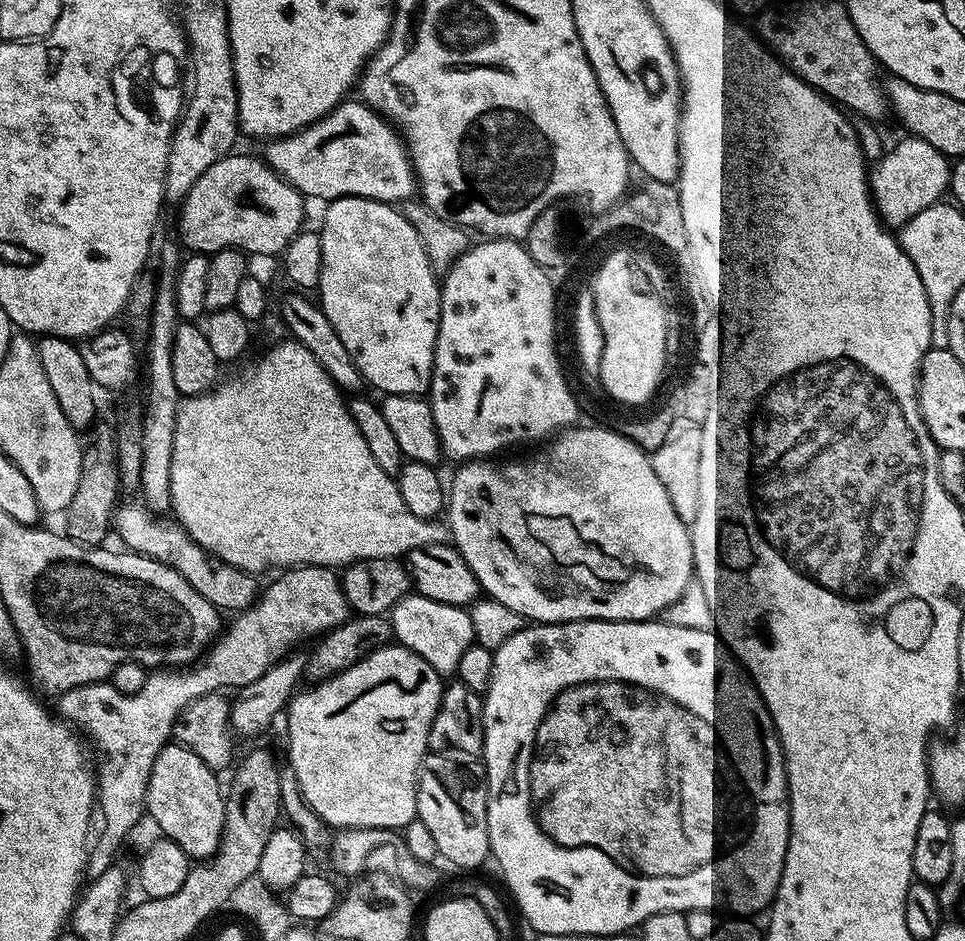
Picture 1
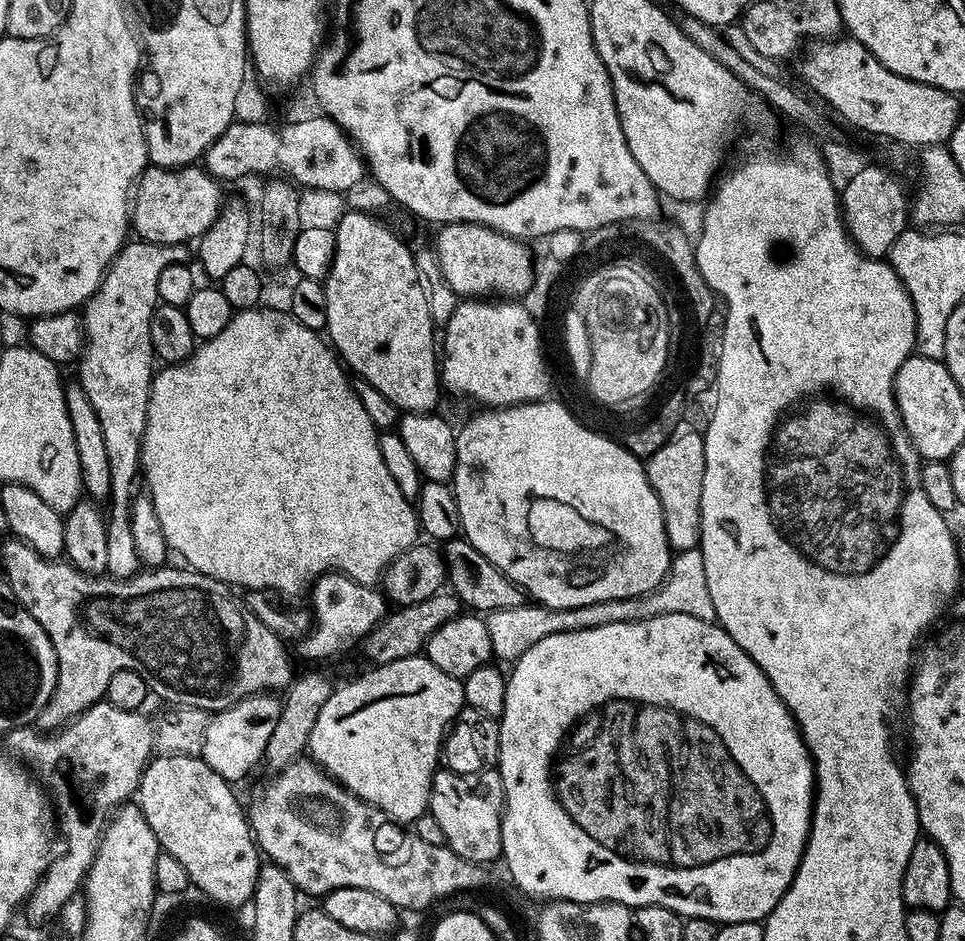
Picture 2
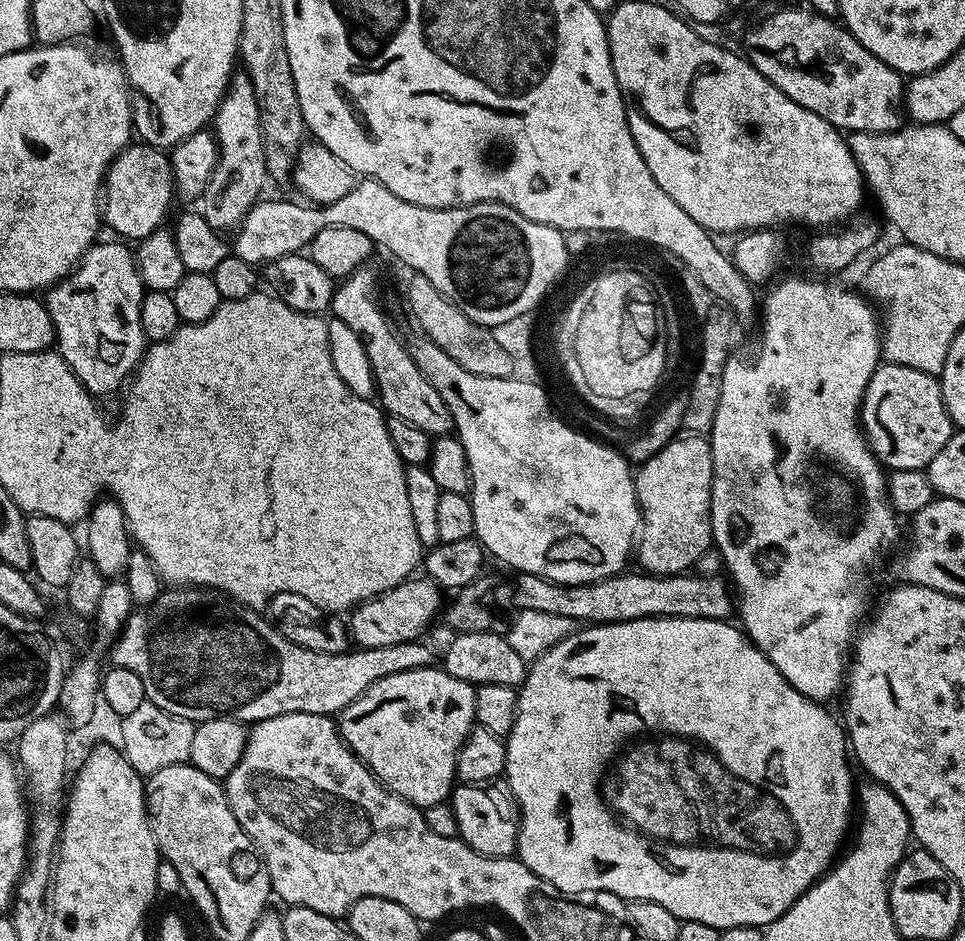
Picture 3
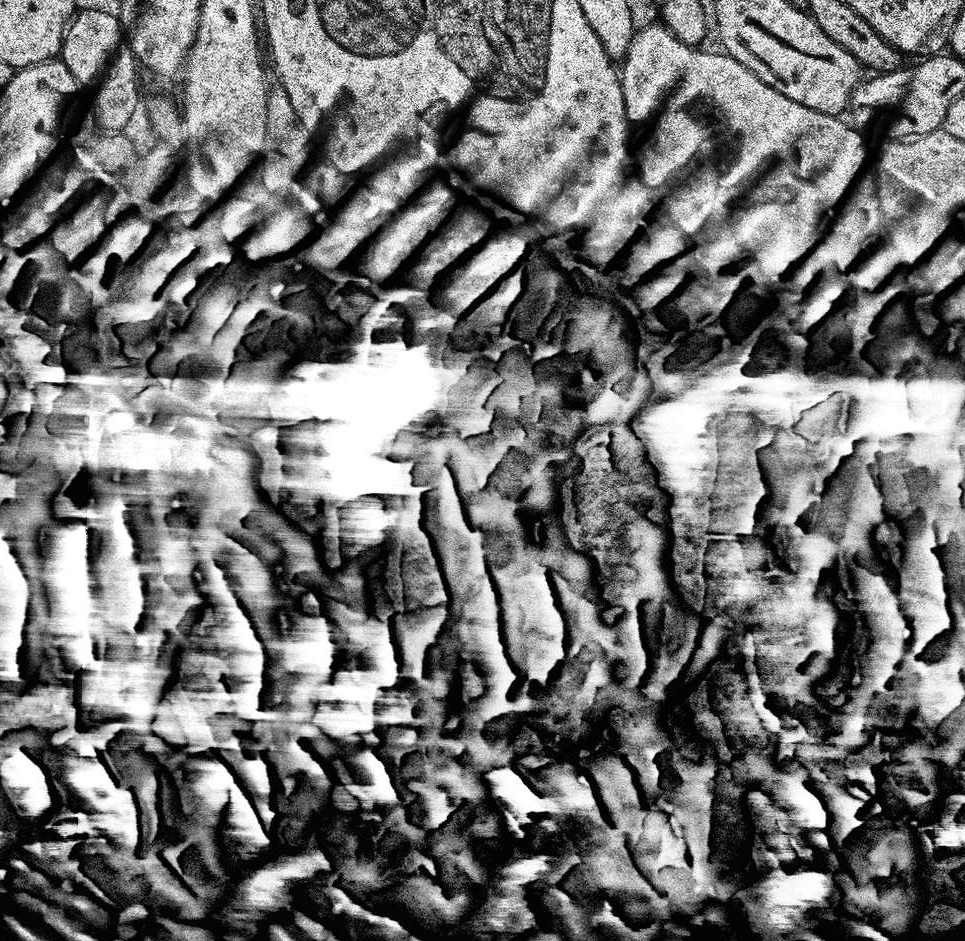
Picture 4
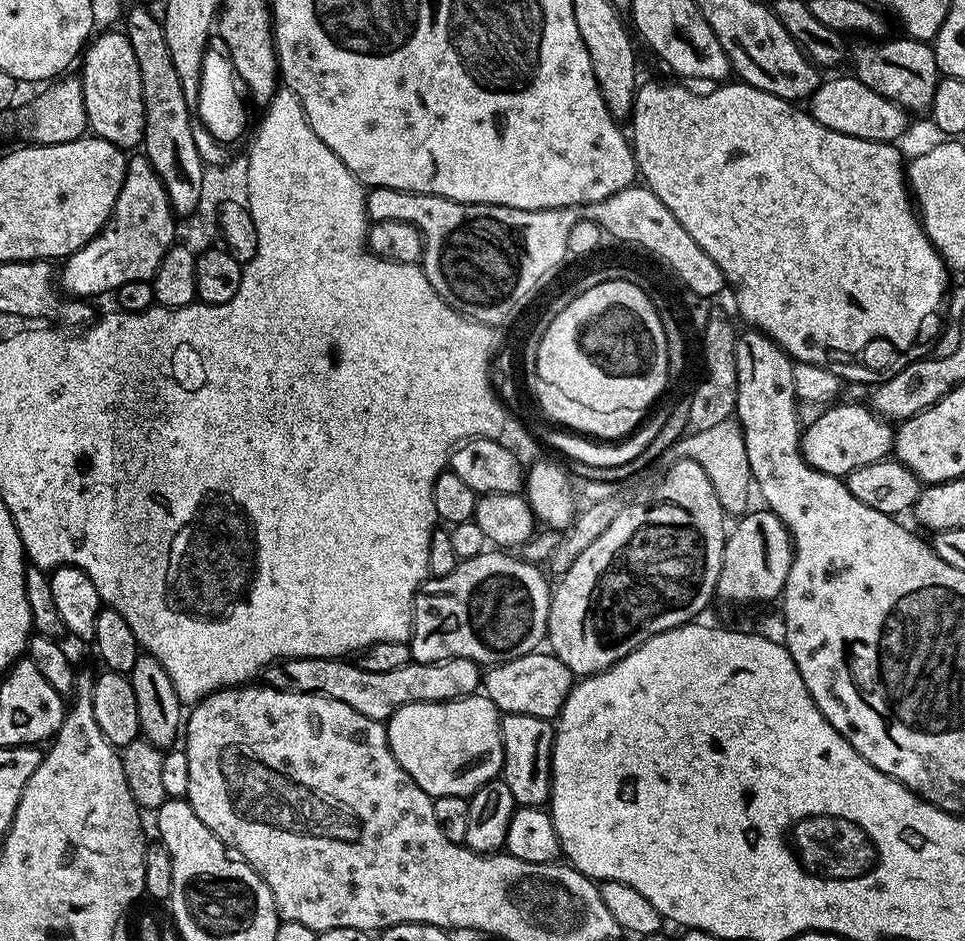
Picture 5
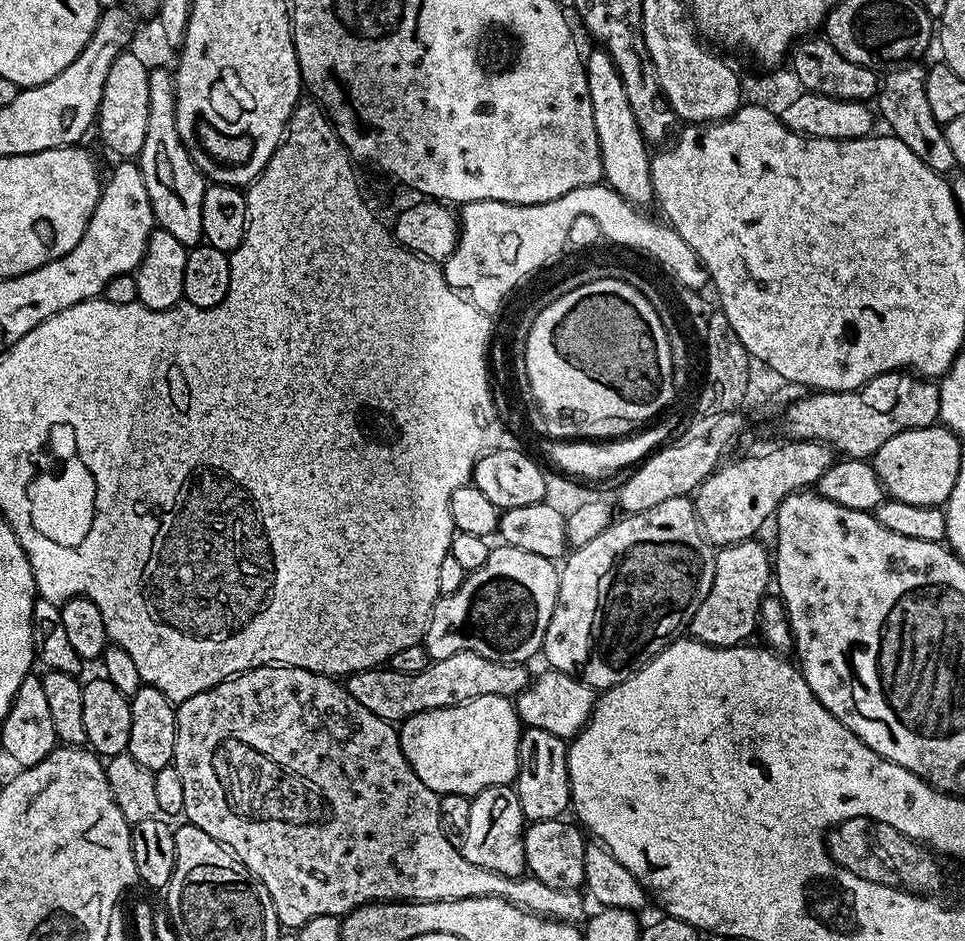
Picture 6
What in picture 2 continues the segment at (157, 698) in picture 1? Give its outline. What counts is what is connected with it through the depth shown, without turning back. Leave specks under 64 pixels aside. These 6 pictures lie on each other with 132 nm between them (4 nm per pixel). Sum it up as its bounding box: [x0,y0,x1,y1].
[3,572,390,924]

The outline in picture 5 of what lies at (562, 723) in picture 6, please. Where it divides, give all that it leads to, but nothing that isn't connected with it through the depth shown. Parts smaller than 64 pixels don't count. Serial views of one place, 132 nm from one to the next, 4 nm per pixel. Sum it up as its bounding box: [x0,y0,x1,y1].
[482,650,573,720]

